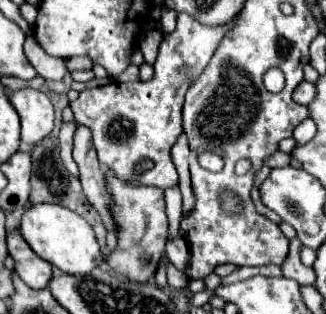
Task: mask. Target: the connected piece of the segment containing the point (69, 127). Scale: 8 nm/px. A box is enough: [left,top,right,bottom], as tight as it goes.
[60,120,78,176]

